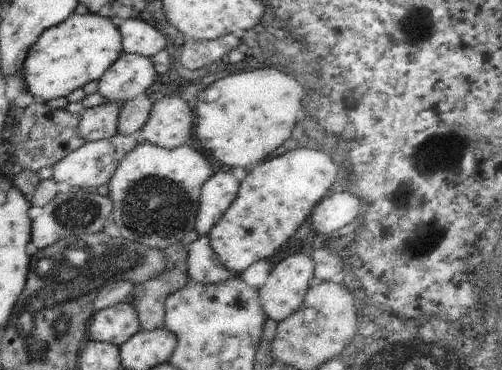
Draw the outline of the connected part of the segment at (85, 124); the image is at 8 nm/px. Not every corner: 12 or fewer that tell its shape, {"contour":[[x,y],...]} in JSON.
{"contour":[[104,102],[81,115],[87,141],[111,138],[126,102]]}

